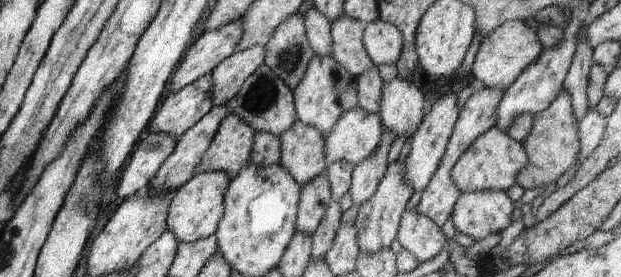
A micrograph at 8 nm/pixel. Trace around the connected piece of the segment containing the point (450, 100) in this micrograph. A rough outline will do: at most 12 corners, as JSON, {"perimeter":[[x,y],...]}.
{"perimeter":[[439,97],[411,136],[406,181],[423,190],[439,168],[461,108]]}

